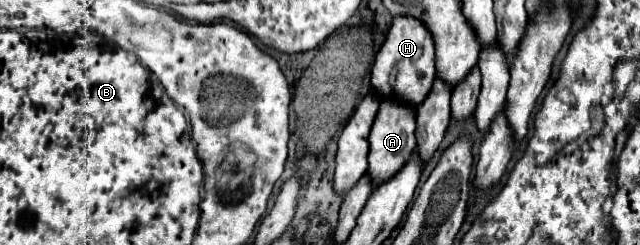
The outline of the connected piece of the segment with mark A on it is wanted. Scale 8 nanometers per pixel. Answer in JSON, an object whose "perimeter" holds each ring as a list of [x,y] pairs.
{"perimeter":[[[385,99],[377,111],[377,117],[373,121],[371,133],[369,133],[369,167],[367,175],[371,179],[373,187],[383,185],[383,181],[389,181],[399,173],[399,169],[409,161],[415,149],[415,111],[407,105],[399,105],[391,99]]]}

